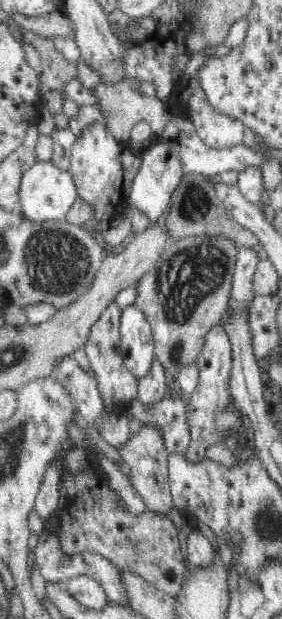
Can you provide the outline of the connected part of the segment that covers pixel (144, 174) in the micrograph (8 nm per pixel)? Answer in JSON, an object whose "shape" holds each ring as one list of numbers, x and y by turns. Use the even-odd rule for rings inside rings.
{"shape":[[157,140,141,155,141,164,131,183,128,202,132,204,134,209,138,209,148,216,150,225,160,224,169,210,172,192,177,188,182,178,183,171,178,152,172,150,170,142]]}

